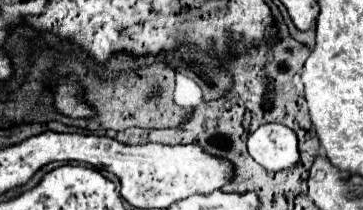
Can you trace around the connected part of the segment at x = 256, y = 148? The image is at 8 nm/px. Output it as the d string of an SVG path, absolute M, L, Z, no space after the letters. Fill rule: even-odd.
M264 124L248 138L250 156L268 172L280 172L300 162L298 138L284 124Z

